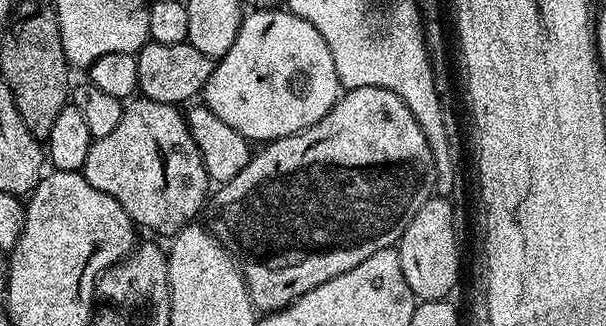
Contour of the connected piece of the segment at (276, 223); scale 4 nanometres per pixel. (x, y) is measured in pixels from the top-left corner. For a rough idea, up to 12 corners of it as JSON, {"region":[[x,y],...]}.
{"region":[[344,91],[219,191],[251,302],[398,245],[435,155]]}

